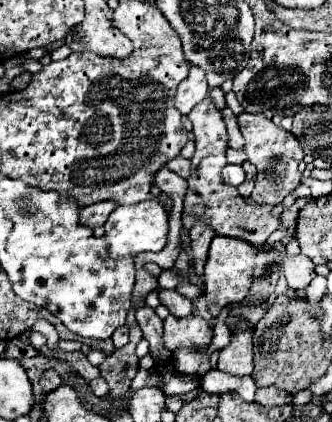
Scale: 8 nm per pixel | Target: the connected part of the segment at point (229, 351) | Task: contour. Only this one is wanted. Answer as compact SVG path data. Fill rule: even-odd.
M239 327L231 331L231 343L219 351L217 367L229 375L243 377L253 373L253 343L251 327Z

